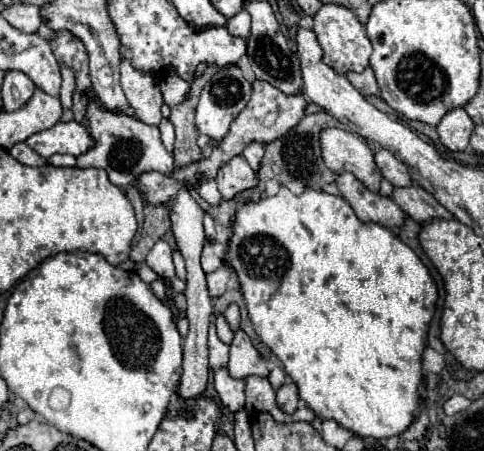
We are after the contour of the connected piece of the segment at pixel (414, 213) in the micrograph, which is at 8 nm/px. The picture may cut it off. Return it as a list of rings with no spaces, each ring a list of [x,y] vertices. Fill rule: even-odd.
[[[419,185],[395,187],[391,197],[405,211],[405,215],[413,217],[417,223],[425,223],[431,219],[453,219],[453,215]]]

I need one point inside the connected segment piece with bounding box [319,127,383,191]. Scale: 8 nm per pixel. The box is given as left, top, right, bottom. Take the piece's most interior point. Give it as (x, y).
(342, 150)

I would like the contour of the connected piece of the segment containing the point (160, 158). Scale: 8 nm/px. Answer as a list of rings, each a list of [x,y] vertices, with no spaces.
[[[99,103],[97,111],[89,107],[89,133],[95,139],[95,145],[77,157],[79,167],[101,167],[109,173],[109,179],[117,187],[133,185],[135,179],[145,171],[159,171],[171,175],[175,171],[173,155],[163,147],[159,129],[153,125],[145,125],[139,119],[129,119],[129,115],[109,115]]]

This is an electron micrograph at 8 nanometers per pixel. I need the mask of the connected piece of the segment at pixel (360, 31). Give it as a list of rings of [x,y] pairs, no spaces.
[[[335,3],[321,5],[321,9],[313,15],[313,33],[317,35],[317,43],[323,49],[323,61],[333,71],[361,73],[369,65],[369,57],[371,57],[373,47],[365,35],[365,27],[359,23],[357,15],[351,9],[347,9],[343,5],[335,5]]]

